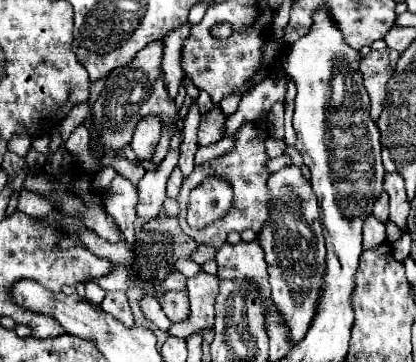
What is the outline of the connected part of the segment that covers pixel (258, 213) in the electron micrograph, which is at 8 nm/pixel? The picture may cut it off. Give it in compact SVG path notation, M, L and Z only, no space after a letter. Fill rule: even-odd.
M250 122L241 126L235 136L235 146L233 150L225 152L223 156L203 164L203 166L195 166L193 174L183 182L181 186L181 192L177 196L177 202L181 206L181 214L179 214L179 222L181 222L181 228L185 230L185 234L189 234L197 244L209 244L209 246L215 246L219 248L227 234L229 232L243 232L243 230L253 230L257 236L259 232L263 230L265 226L265 220L269 218L269 204L271 204L271 194L269 194L269 188L267 188L267 178L271 176L271 172L267 170L267 150L265 150L265 140L261 140L254 130L254 123ZM207 178L221 178L225 182L229 182L233 186L233 204L231 204L231 210L227 212L225 218L221 218L219 222L211 222L209 226L201 228L201 230L195 230L195 228L189 228L185 216L187 216L187 200L189 200L189 192L193 188L197 188L199 184L203 184Z

